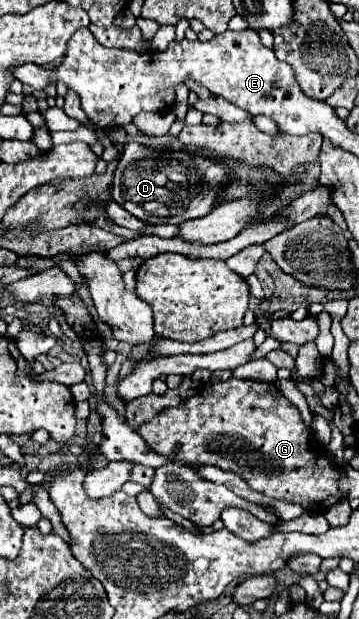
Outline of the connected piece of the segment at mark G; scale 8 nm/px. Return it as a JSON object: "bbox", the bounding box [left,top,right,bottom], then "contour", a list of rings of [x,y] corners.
{"bbox":[137,377,341,513],"contour":[[[231,377],[215,385],[199,385],[193,397],[185,399],[177,407],[167,407],[159,411],[151,421],[139,425],[137,433],[145,437],[147,447],[161,457],[177,457],[189,465],[215,465],[223,471],[233,471],[241,475],[251,489],[273,499],[299,503],[305,511],[311,513],[323,513],[341,499],[337,487],[339,469],[333,465],[317,465],[313,435],[307,427],[303,431],[303,419],[299,415],[299,409],[273,383],[243,381]]]}

